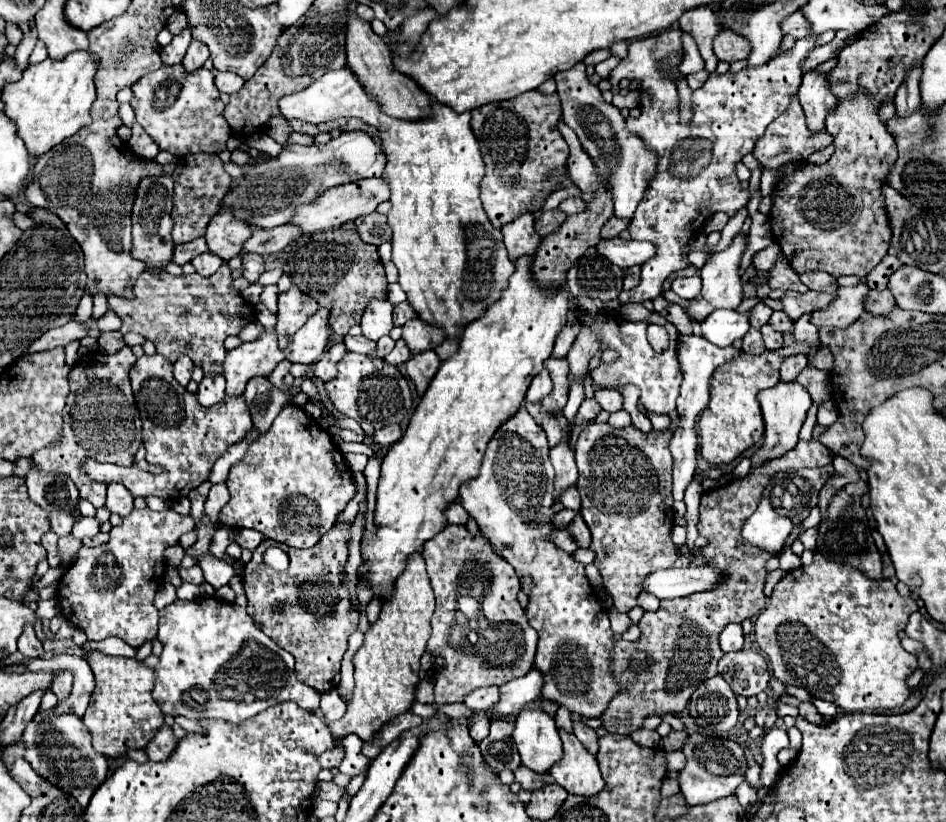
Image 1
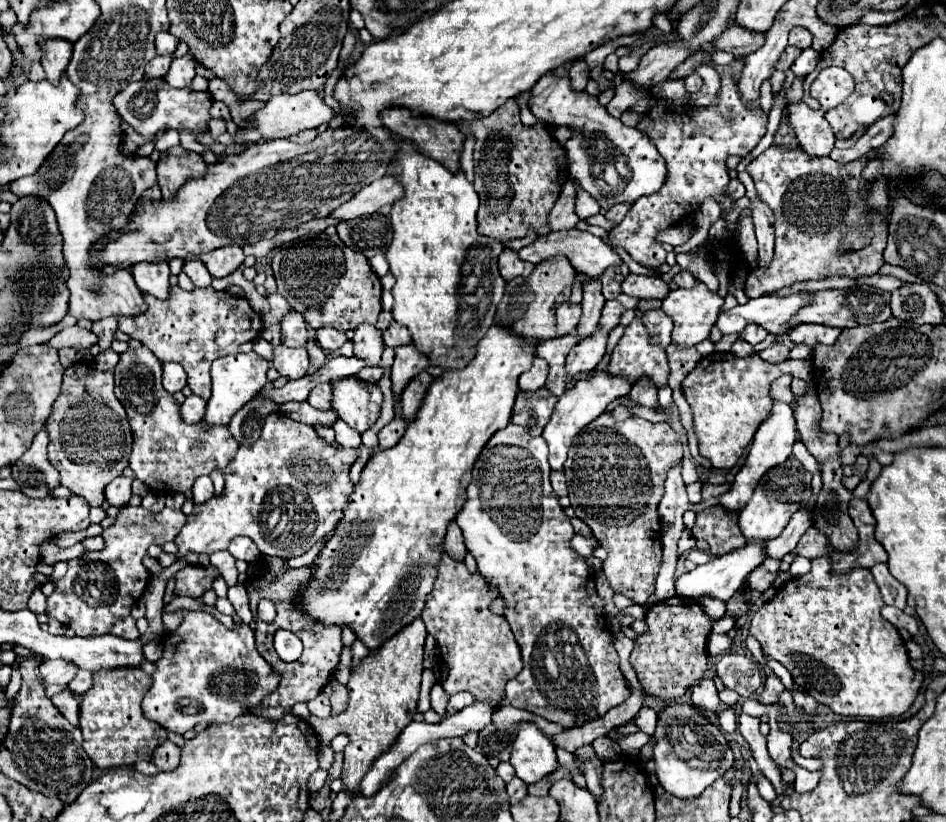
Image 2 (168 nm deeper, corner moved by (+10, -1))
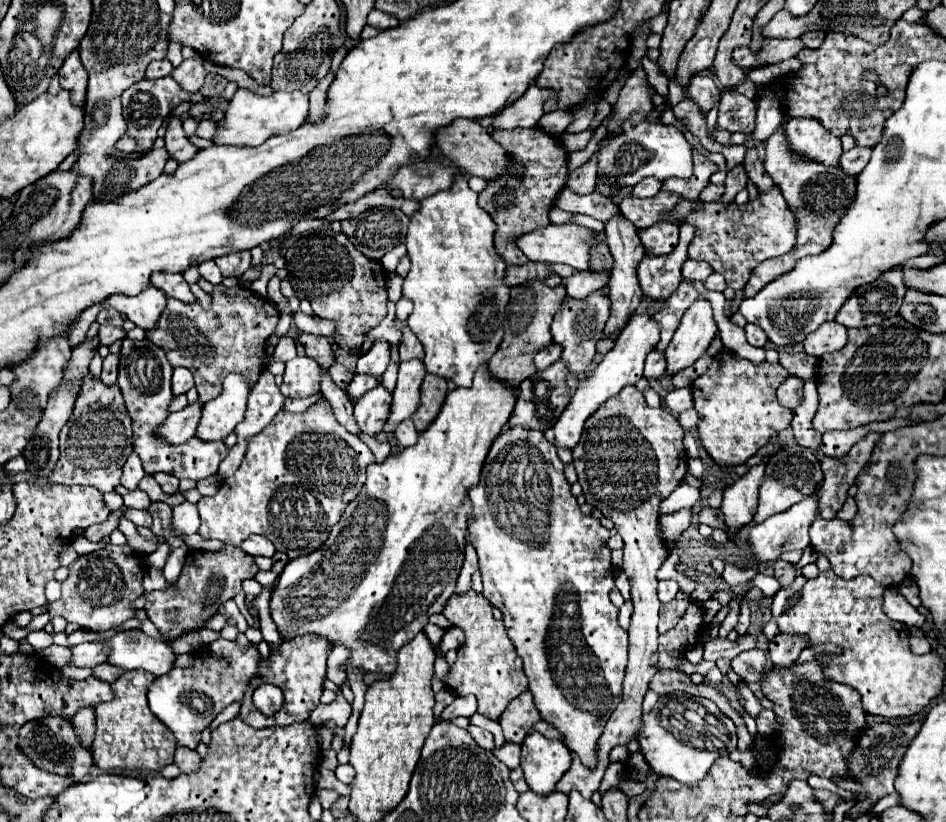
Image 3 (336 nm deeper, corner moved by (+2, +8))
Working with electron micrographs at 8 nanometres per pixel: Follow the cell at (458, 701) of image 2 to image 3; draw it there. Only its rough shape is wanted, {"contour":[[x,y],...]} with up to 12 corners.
{"contour":[[456,696],[440,718],[470,718],[476,712],[476,696]]}

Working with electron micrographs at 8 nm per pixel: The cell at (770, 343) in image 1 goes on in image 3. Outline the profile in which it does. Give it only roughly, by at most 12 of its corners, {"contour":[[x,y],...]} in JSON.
{"contour":[[780,352],[780,364],[802,380],[816,376],[818,360],[804,352]]}

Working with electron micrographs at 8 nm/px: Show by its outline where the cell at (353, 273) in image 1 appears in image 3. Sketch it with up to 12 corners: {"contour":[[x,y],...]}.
{"contour":[[330,226],[296,236],[288,280],[336,344],[386,318],[388,274]]}

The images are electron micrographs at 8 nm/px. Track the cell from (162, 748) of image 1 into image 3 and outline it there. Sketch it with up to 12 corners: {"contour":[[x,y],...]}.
{"contour":[[178,746],[174,764],[182,772],[196,772],[200,756],[196,750]]}

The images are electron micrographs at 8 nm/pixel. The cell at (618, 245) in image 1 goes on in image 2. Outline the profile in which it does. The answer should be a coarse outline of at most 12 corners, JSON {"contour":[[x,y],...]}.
{"contour":[[578,229],[552,231],[518,251],[528,263],[568,257],[576,273],[600,277],[622,259]]}

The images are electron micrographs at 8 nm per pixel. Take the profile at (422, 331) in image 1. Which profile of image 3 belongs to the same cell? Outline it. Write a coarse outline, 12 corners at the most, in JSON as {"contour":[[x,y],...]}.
{"contour":[[422,360],[400,362],[392,394],[392,414],[384,430],[396,446],[392,430],[410,418],[420,404],[426,376]]}

